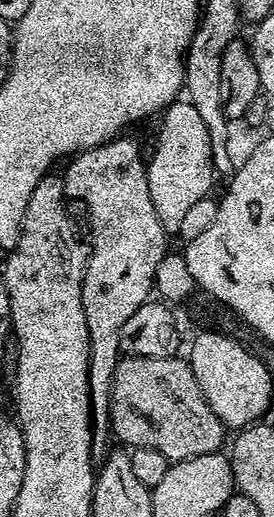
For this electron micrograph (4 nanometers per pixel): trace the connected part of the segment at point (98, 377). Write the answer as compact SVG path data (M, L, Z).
M117 135L93 149L85 149L83 153L75 154L67 165L68 170L62 173L65 194L84 201L88 208L88 225L92 228L88 265L84 269L82 283L82 307L86 311L92 348L92 362L88 368L88 382L92 388L92 424L97 430L107 430L110 425L108 408L112 398L112 376L122 356L120 332L122 327L126 327L126 319L130 319L130 315L134 315L134 311L153 296L158 263L162 263L165 253L169 252L170 237L164 232L158 211L154 211L154 202L150 199L145 154L140 154L139 147L128 135Z

